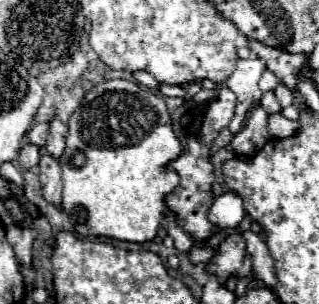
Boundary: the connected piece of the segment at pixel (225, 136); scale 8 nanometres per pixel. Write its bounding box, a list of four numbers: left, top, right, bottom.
[210,128,233,156]

